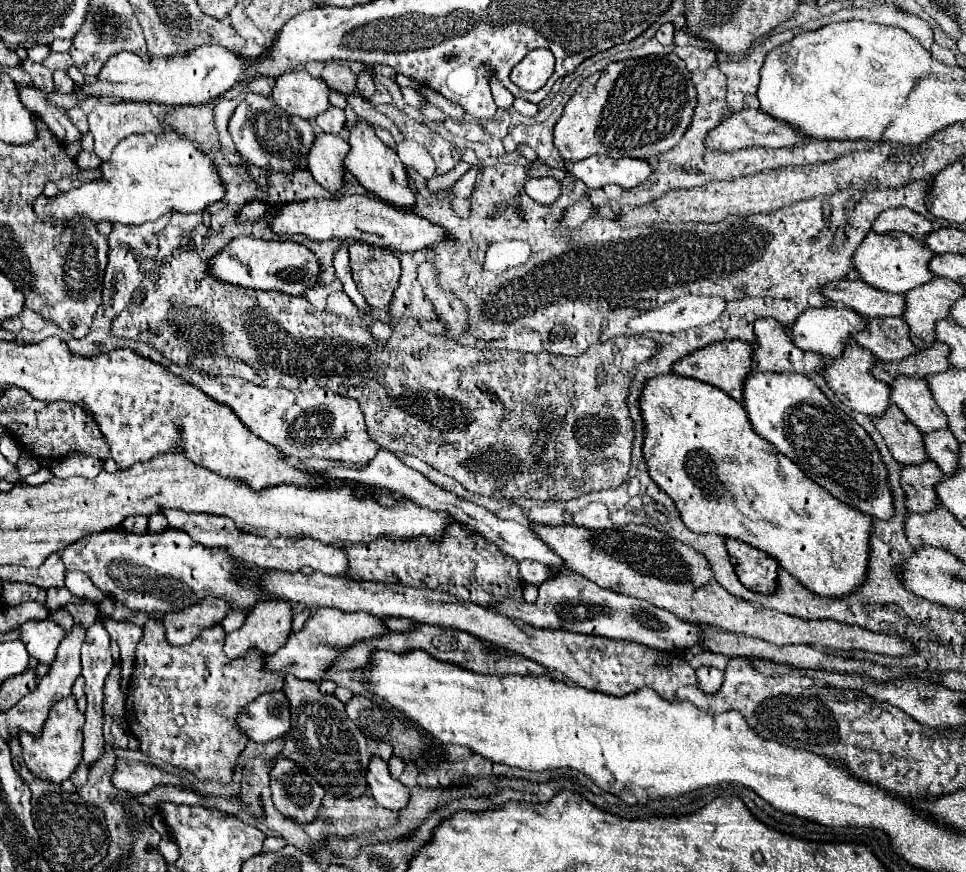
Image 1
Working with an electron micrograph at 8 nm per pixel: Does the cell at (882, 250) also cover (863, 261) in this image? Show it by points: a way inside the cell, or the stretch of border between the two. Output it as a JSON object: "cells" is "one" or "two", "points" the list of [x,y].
{"cells":"one","points":[[872,253]]}

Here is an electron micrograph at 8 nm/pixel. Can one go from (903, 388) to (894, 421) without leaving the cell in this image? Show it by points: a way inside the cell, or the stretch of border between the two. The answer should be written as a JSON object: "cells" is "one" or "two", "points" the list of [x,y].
{"cells":"two","points":[[892,403],[895,403],[910,420],[910,423],[915,424],[924,435]]}

